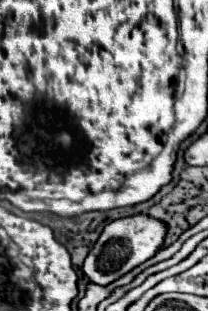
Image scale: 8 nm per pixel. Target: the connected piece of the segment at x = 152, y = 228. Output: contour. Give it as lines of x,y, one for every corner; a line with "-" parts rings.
134,214
128,218
118,218
104,228
98,242
86,256
82,270
90,278
90,282
106,286
106,284
114,282
116,278
124,276
126,272
130,272
134,266
152,258
162,248
166,234
168,234
168,224
162,220
156,220
148,214

